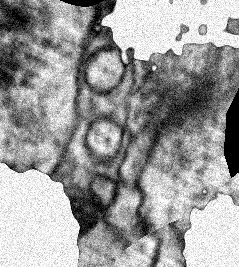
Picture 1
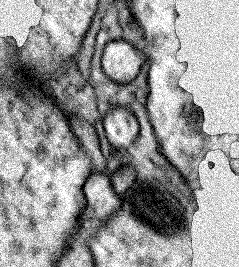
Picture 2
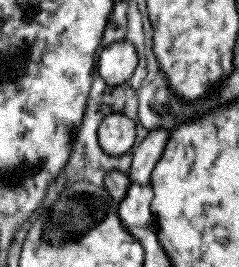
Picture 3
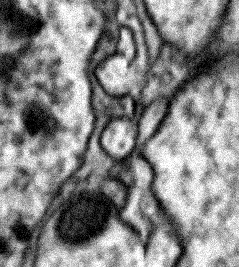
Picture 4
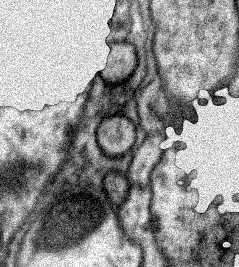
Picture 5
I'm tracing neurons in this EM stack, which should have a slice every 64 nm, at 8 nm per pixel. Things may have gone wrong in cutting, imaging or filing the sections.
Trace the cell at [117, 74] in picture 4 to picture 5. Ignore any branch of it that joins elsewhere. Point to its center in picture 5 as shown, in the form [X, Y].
[118, 63]

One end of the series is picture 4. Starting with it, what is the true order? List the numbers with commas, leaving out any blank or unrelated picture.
4, 2, 1, 3, 5

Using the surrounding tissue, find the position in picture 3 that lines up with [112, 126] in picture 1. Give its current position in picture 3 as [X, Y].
[125, 118]

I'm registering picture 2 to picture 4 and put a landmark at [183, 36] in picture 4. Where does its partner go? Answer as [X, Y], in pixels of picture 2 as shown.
[54, 50]

